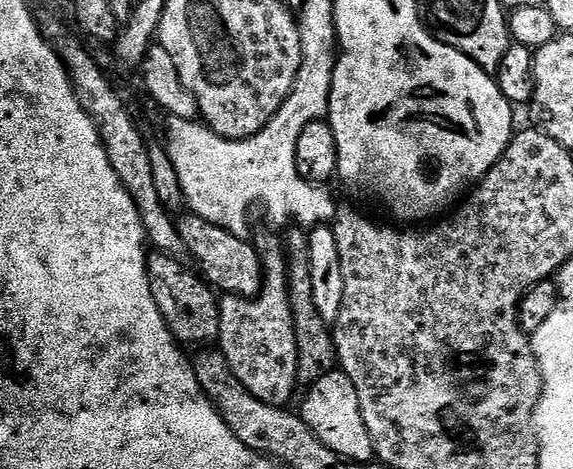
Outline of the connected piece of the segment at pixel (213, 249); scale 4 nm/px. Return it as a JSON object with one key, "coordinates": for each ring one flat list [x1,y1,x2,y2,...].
{"coordinates":[[182,214,176,220,180,238,184,238,187,253,198,259,197,267,204,273,207,281,219,293,232,296,256,296,262,288,264,260,249,244,246,236,237,236,220,226,210,224,204,218,193,214]]}

